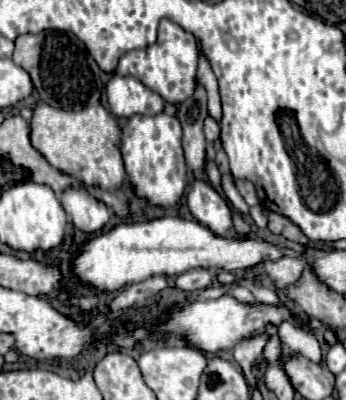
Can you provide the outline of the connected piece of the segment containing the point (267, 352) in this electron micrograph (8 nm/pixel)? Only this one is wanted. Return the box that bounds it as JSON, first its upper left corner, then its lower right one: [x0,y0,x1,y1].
[264,337,280,363]

